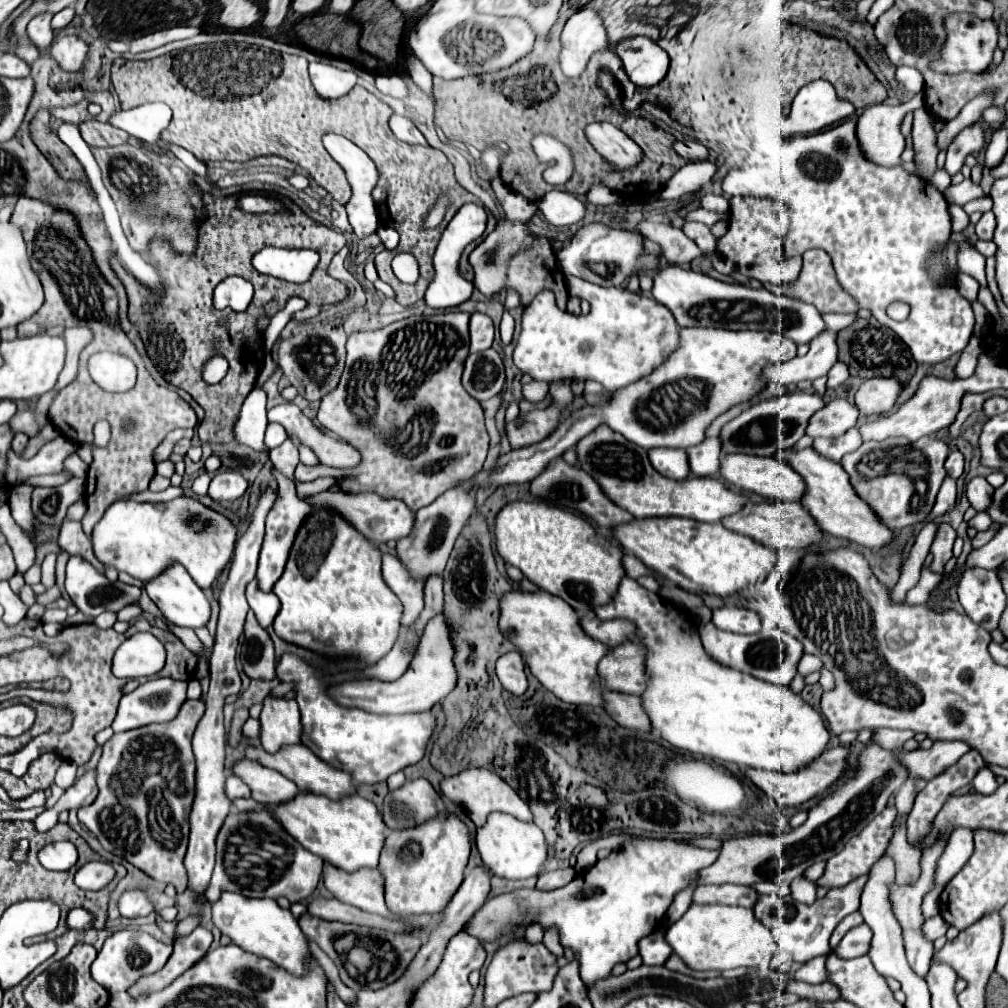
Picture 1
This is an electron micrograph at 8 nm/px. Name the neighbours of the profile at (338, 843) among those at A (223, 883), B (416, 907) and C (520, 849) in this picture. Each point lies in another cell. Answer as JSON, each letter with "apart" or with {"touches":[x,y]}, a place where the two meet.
{"A":{"touches":[295,836]},"B":{"touches":[382,849]},"C":"apart"}

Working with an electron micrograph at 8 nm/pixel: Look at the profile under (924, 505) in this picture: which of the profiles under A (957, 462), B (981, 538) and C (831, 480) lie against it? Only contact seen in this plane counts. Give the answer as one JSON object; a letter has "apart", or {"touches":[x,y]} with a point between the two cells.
{"A":{"touches":[945,462]},"B":"apart","C":{"touches":[865,500]}}

